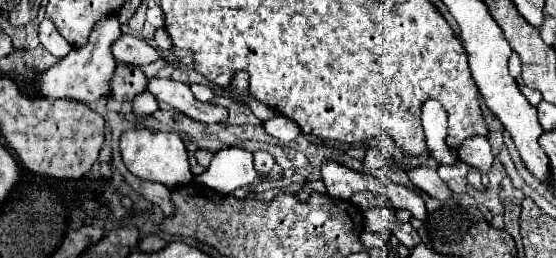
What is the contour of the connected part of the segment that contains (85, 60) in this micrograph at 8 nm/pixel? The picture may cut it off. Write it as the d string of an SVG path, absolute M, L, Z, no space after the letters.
M107 16L99 20L85 46L73 48L65 58L61 58L51 68L37 72L37 76L33 78L35 88L49 98L73 98L81 102L97 102L99 98L109 98L111 96L109 82L117 68L117 62L113 60L111 54L111 44L117 40L119 34L121 34L121 24L117 22L117 16Z

